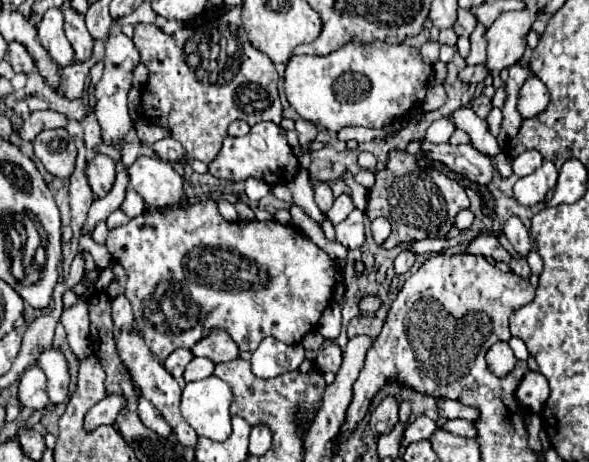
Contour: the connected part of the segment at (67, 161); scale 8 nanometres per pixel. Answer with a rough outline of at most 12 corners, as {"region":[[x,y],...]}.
{"region":[[65,128],[43,130],[35,156],[57,178],[69,178],[77,148]]}

